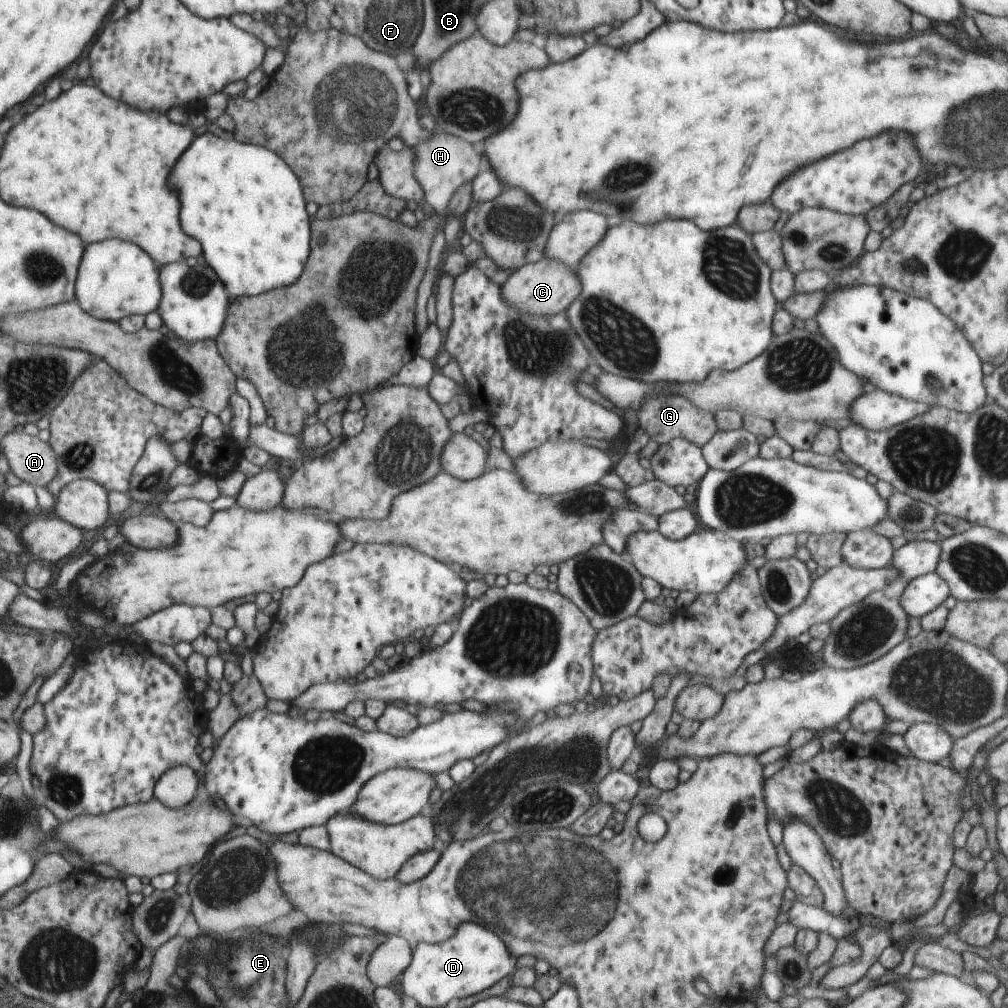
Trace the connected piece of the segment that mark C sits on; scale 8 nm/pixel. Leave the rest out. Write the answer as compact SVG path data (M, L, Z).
M540 258L514 271L500 286L503 300L520 313L536 316L556 315L564 312L580 294L581 282L574 270L550 259Z

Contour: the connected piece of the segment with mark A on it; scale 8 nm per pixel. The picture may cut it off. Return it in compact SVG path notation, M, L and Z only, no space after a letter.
M12 431L3 438L2 450L9 470L23 483L48 486L58 476L58 456L54 448L38 440L36 435Z

